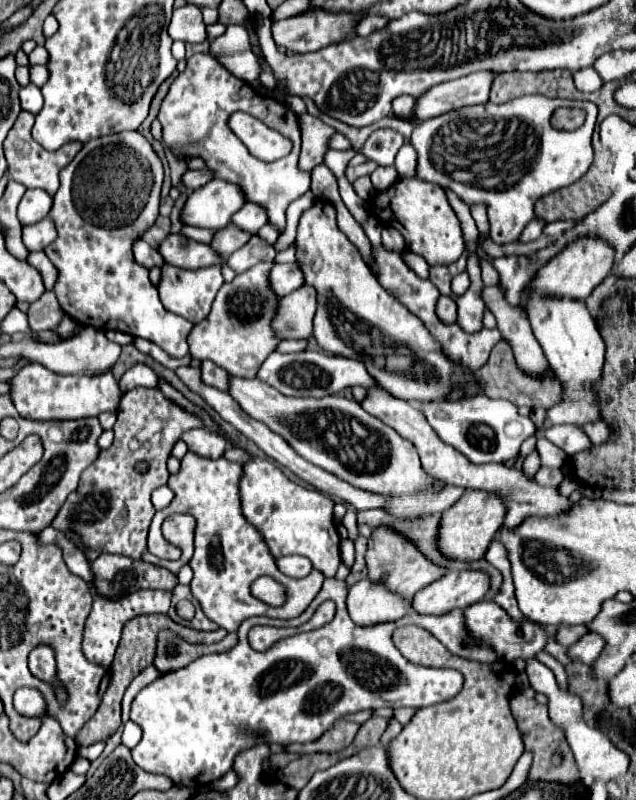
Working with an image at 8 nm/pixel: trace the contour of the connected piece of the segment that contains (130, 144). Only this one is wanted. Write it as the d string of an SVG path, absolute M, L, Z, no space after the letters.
M120 132L86 142L74 160L60 172L60 188L54 194L54 206L50 210L58 238L44 252L60 272L54 286L58 302L62 310L78 324L104 330L120 330L158 344L174 358L182 358L188 354L186 338L194 324L164 310L158 298L158 290L148 278L148 268L136 264L132 256L132 244L158 218L162 178L162 162L152 150L152 144L140 132Z

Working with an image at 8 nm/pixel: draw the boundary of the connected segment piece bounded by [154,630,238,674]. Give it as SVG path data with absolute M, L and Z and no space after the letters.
M160 630L158 632L158 642L156 642L156 662L154 666L158 668L160 674L166 674L168 670L180 670L184 666L188 666L190 662L194 662L196 658L210 654L210 652L224 652L230 650L234 644L238 642L238 636L232 632L228 634L222 642L216 644L186 644L176 632L168 632L168 630Z

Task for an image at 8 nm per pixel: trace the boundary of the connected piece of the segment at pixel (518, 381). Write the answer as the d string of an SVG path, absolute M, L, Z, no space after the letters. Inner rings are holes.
M500 340L492 348L488 362L476 372L476 376L480 382L484 382L484 394L488 398L502 398L502 400L508 400L516 406L528 406L528 408L542 406L548 410L562 400L562 384L560 384L558 376L554 376L554 372L548 372L546 378L536 378L536 376L528 376L528 374L520 372L518 364L514 360L514 352L506 340Z

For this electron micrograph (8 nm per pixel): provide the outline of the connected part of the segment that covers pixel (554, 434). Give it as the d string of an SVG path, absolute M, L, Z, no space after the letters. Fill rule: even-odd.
M556 424L552 428L546 428L544 436L552 440L556 446L560 446L568 456L590 448L588 436L574 424Z

